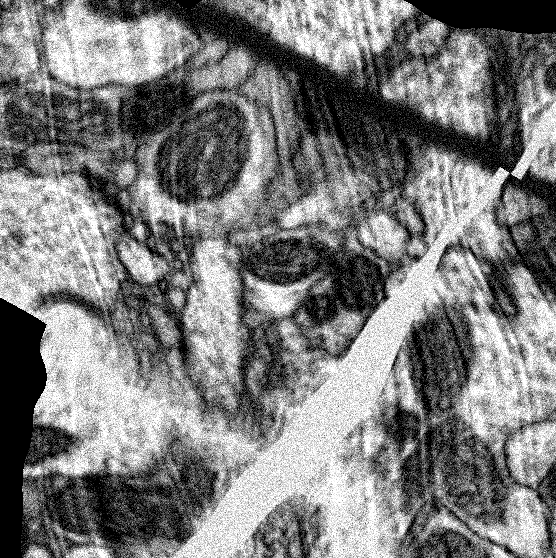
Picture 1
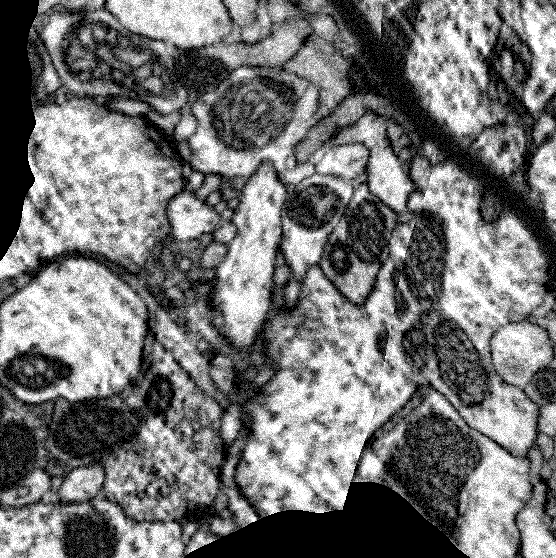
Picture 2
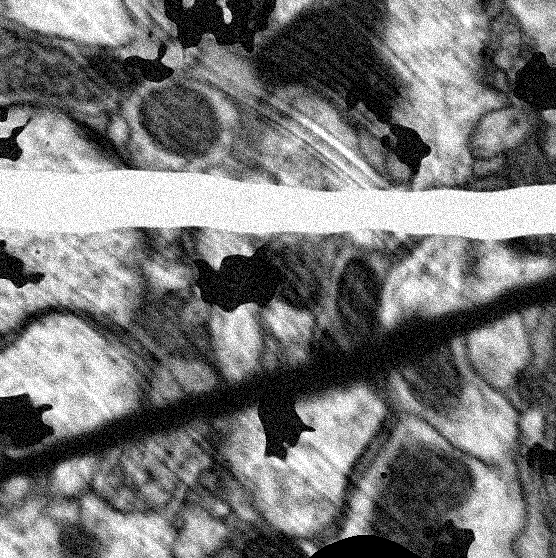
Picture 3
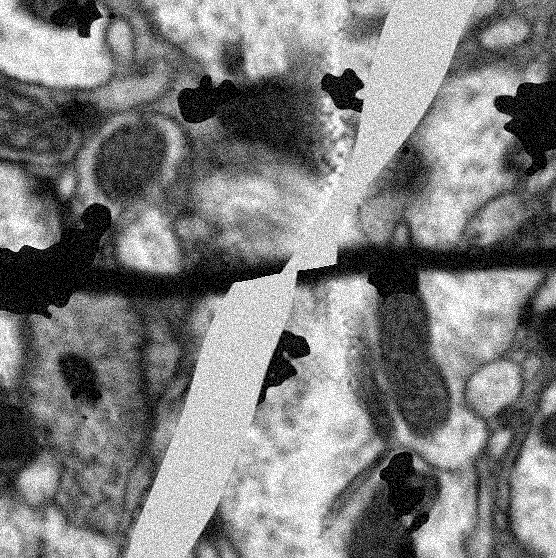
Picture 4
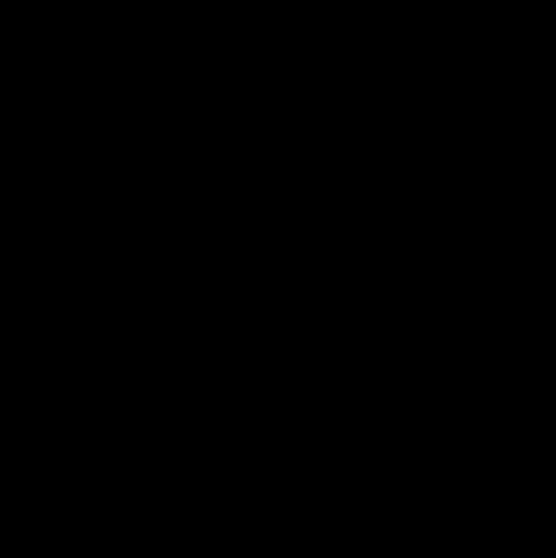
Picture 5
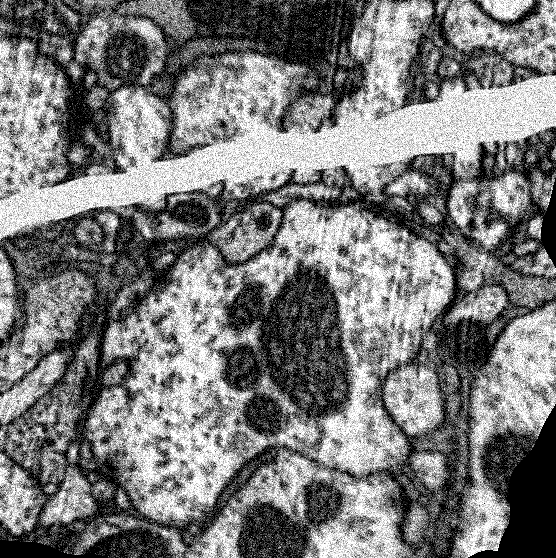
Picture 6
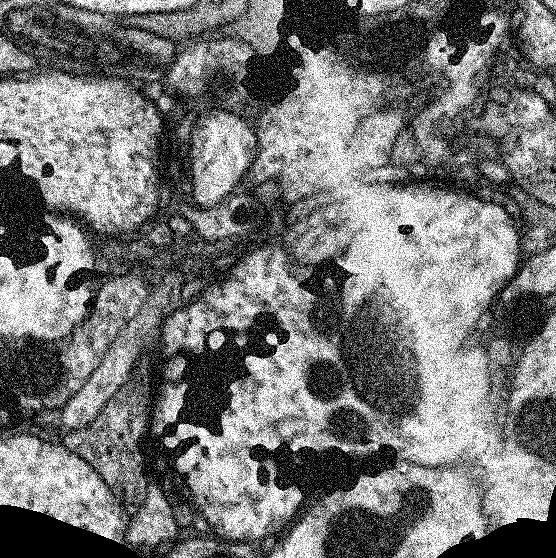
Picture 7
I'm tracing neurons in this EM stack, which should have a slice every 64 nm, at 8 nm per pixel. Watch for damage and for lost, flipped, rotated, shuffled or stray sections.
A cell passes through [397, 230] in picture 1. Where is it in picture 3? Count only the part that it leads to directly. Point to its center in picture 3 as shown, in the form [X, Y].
[316, 128]

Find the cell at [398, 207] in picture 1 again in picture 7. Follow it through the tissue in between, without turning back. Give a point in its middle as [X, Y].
[407, 152]

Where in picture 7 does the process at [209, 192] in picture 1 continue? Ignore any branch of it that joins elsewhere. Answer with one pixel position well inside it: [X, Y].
[224, 73]

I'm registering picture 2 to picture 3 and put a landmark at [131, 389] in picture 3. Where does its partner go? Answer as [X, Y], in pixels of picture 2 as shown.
[131, 330]

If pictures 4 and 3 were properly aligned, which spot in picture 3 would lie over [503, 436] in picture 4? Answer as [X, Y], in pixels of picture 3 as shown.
[532, 415]

